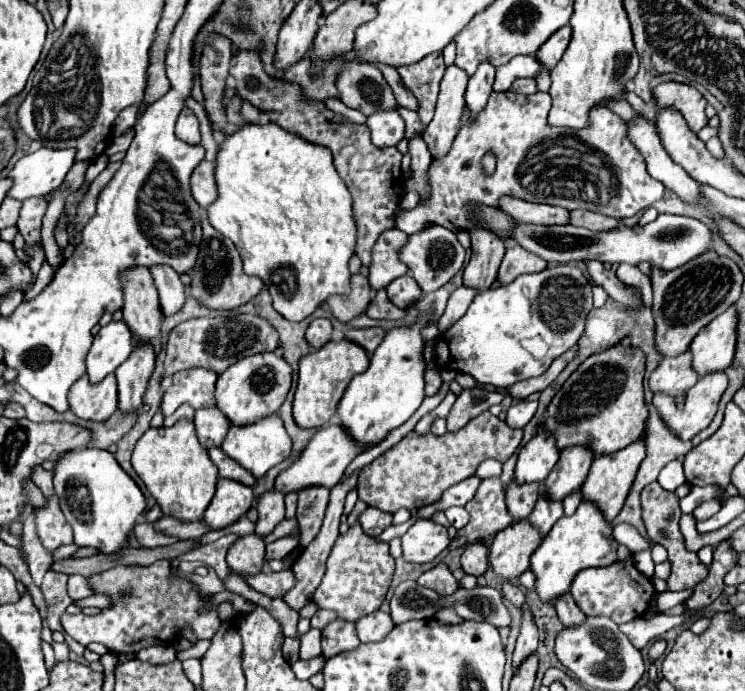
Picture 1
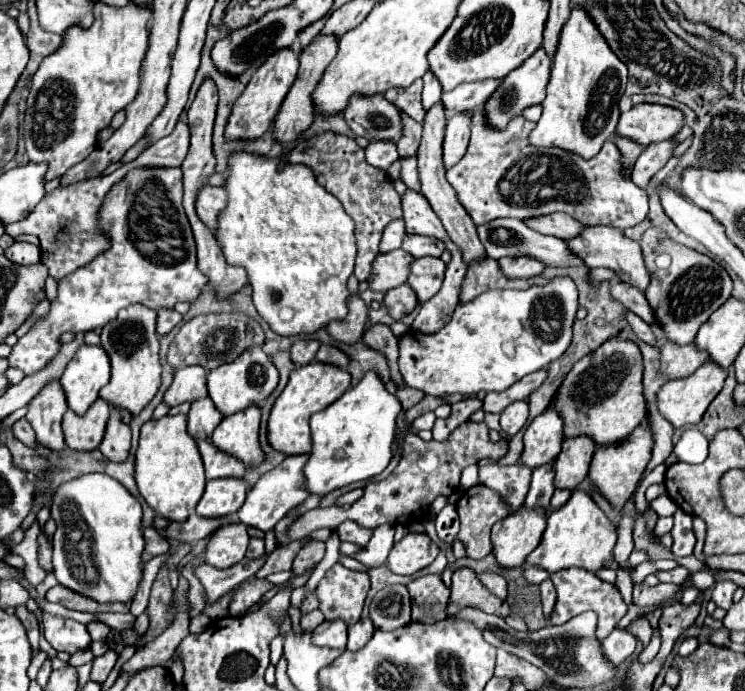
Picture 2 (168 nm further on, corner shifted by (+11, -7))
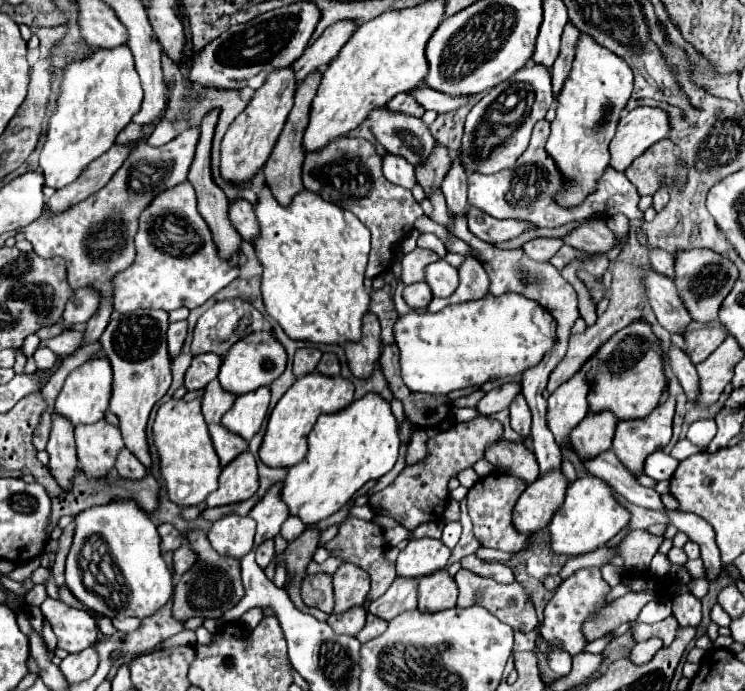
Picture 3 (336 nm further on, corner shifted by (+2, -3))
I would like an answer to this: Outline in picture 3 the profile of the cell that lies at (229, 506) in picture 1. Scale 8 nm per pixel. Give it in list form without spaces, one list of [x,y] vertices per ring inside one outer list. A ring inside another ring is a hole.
[[[243,452],[241,458],[233,460],[229,466],[223,468],[219,476],[219,488],[211,492],[205,500],[209,508],[235,504],[249,500],[257,492],[257,466],[251,452]]]

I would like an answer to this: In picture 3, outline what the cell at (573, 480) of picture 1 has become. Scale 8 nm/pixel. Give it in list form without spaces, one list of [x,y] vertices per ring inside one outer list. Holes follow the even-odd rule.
[[[587,414],[581,424],[571,432],[571,446],[579,460],[595,458],[595,454],[603,454],[611,448],[615,434],[617,418],[613,414]]]

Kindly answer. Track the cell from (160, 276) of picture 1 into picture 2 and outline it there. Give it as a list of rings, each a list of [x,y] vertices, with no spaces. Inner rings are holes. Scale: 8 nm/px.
[[[158,310],[158,322],[156,322],[156,328],[158,328],[158,334],[160,336],[166,336],[168,332],[172,332],[172,328],[182,320],[182,316],[176,312],[176,310]]]

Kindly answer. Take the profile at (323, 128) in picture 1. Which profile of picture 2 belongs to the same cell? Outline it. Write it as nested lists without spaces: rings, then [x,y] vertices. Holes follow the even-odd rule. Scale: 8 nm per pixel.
[[[324,132],[306,142],[298,142],[294,150],[288,154],[288,162],[308,166],[314,172],[316,182],[322,188],[326,188],[330,194],[334,194],[344,206],[346,214],[356,222],[358,256],[356,256],[354,276],[360,282],[366,280],[370,276],[372,262],[378,256],[378,244],[384,228],[392,220],[402,218],[402,198],[394,190],[392,180],[384,172],[368,166],[364,158],[364,150],[352,138],[334,132]]]

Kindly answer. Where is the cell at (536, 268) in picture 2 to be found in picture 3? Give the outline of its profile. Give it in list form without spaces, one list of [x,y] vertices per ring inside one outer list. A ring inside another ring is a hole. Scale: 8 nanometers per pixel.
[[[533,238],[525,242],[521,248],[535,262],[549,262],[549,258],[553,258],[553,254],[557,254],[561,246],[563,246],[561,238]]]

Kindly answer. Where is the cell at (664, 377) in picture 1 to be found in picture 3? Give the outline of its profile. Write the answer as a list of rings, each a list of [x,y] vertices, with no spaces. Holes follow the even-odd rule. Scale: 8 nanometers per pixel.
[[[705,326],[705,328],[693,330],[693,332],[685,332],[683,338],[685,338],[685,346],[687,346],[687,356],[691,358],[693,364],[699,364],[727,338],[727,334],[721,328]]]

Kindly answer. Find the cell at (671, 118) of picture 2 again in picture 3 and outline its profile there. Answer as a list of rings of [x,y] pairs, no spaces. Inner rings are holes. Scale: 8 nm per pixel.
[[[635,108],[627,112],[617,126],[617,134],[609,144],[611,166],[623,172],[643,150],[663,140],[671,132],[669,114],[661,108]]]

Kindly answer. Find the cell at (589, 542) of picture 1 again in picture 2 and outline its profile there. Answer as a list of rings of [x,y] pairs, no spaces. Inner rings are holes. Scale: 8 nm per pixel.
[[[572,490],[570,500],[548,514],[548,526],[544,530],[542,542],[530,556],[526,558],[528,564],[540,566],[548,572],[558,572],[570,566],[584,568],[584,570],[600,570],[604,568],[606,560],[612,560],[612,550],[616,544],[616,526],[612,520],[596,506],[592,496],[586,490]]]

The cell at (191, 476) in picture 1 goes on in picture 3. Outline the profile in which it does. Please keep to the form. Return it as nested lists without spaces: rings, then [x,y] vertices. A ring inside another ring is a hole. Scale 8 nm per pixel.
[[[201,400],[165,402],[157,410],[157,418],[153,422],[153,442],[159,454],[159,470],[171,502],[177,506],[197,506],[203,504],[213,490],[217,490],[221,466],[201,414]]]

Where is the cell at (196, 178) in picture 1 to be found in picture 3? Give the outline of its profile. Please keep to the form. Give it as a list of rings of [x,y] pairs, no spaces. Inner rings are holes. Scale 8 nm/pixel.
[[[237,198],[229,204],[229,220],[233,228],[241,234],[241,238],[247,242],[253,238],[253,234],[259,234],[253,204],[247,202],[245,198]]]

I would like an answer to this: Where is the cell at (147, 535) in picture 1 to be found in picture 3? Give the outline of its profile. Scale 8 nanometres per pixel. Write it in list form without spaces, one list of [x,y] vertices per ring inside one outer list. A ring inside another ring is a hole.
[[[161,524],[159,536],[161,536],[161,552],[175,552],[183,544],[183,536],[171,524]]]

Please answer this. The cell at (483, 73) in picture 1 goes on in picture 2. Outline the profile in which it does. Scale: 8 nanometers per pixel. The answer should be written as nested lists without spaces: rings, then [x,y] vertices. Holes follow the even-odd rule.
[[[452,114],[444,136],[444,168],[450,170],[466,154],[470,140],[470,118],[466,114]]]

